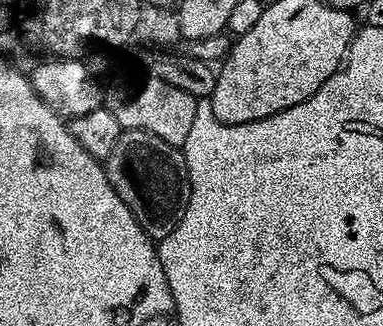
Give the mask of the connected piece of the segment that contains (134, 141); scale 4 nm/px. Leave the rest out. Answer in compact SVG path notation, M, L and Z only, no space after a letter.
M124 130L117 145L113 145L113 153L109 153L105 166L117 197L129 205L133 217L137 217L141 229L145 229L152 241L169 237L169 233L177 229L191 192L187 166L180 148L144 131Z

